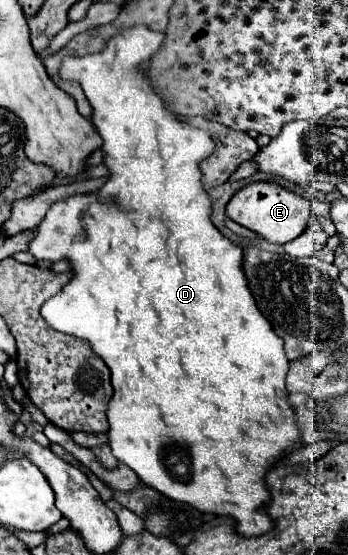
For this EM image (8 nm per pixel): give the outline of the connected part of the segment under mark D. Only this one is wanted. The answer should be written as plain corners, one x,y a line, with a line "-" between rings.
132,25
132,27
120,29
116,35
108,37
104,49
98,53
90,53
90,55
82,55
82,57
80,55
64,57
58,75
64,81
76,81
84,89
84,93
92,105
90,121
102,137
100,149
104,153
104,165
108,167
110,175
108,175
108,181
98,191
94,191
90,197
72,195
72,197
54,201
50,205
46,217
42,219
42,223
34,229
34,237
28,245
28,251
34,255
36,261
48,261
48,263
68,261
70,263
72,279
52,299
48,299
42,305
40,315
52,329
88,341
90,349
108,365
108,369
112,373
112,387
114,387
114,395
110,399
110,409
108,409
108,421
110,421
108,435
110,435
110,447
112,447
114,457
120,463
128,465
140,477
140,481
144,485
160,491
162,495
166,495
174,501
188,503
202,513
230,515
238,521
236,529
240,535
256,537
256,535
268,533
272,529
270,527
272,521
266,515
266,509
262,509
270,499
270,493
264,487
264,475
266,475
268,467
284,455
284,449
292,447
300,437
300,431
294,425
294,415
292,415
292,407
288,403
288,391
284,385
290,361
284,353
284,341
272,331
272,325
266,321
266,317
262,317
260,309
254,305
254,297
250,293
246,273
242,269
244,249
236,247
230,239
226,239
210,221
212,203
210,203
210,195
206,193
206,189
202,185
202,171
200,171
200,163
214,153
214,141
212,141
210,133
204,129
196,129
188,123
182,123
174,113
170,113
170,109
166,109
166,103
162,101
162,97
158,97
158,93
154,93
154,85
150,85
150,81
146,81
146,69
142,63
150,63
150,57
154,57
154,53
162,47
164,37
166,37
164,33
152,31
146,25

